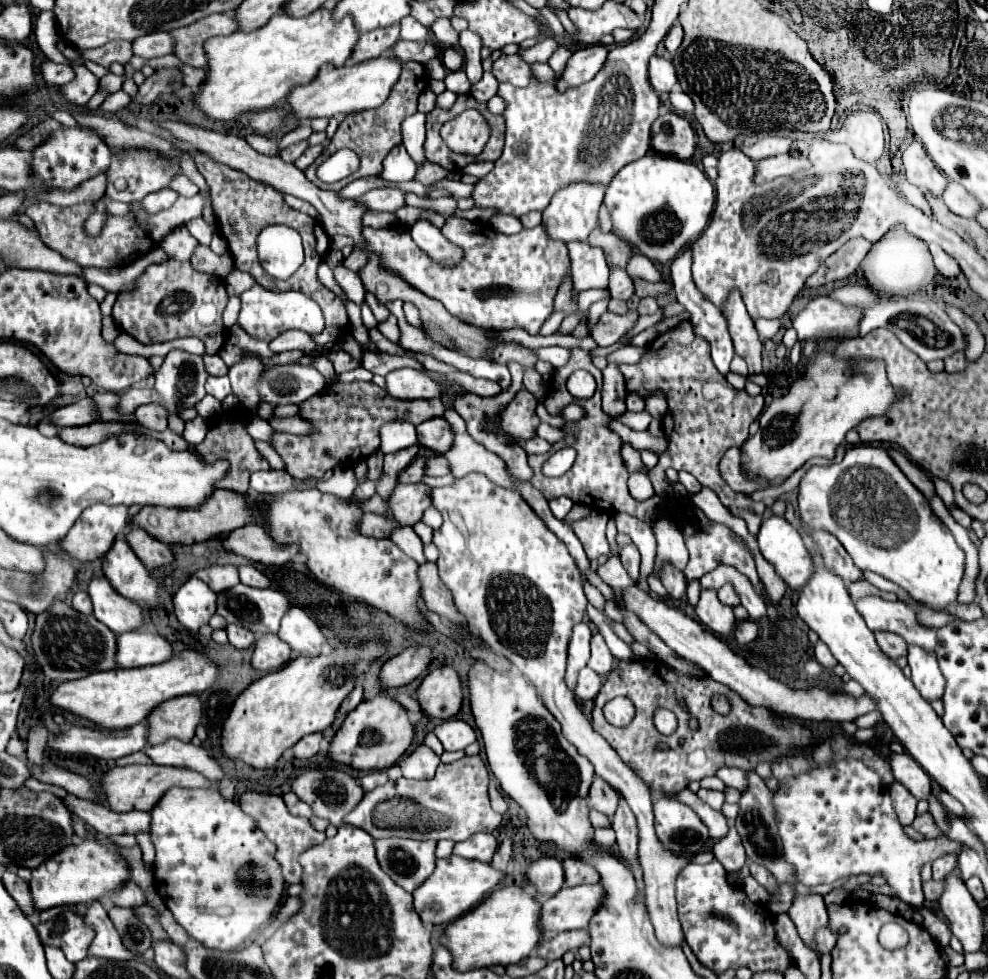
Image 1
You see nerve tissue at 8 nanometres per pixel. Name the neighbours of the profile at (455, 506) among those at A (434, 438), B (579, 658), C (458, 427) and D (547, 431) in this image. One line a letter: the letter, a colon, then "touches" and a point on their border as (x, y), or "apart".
A: apart
B: touches (566, 655)
C: touches (488, 478)
D: apart

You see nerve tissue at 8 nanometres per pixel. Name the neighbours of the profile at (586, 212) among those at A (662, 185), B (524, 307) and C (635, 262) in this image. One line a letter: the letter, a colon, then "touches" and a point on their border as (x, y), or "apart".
A: touches (604, 194)
B: touches (552, 237)
C: apart

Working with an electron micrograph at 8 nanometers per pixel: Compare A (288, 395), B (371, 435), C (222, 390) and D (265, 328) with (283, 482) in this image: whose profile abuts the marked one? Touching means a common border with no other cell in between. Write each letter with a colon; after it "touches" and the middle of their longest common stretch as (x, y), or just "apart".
A: apart
B: touches (290, 475)
C: apart
D: apart

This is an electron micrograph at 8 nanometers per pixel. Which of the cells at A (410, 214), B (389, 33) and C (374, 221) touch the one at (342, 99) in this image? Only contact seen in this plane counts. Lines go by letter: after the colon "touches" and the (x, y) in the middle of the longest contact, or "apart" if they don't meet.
A: apart
B: touches (369, 59)
C: apart

